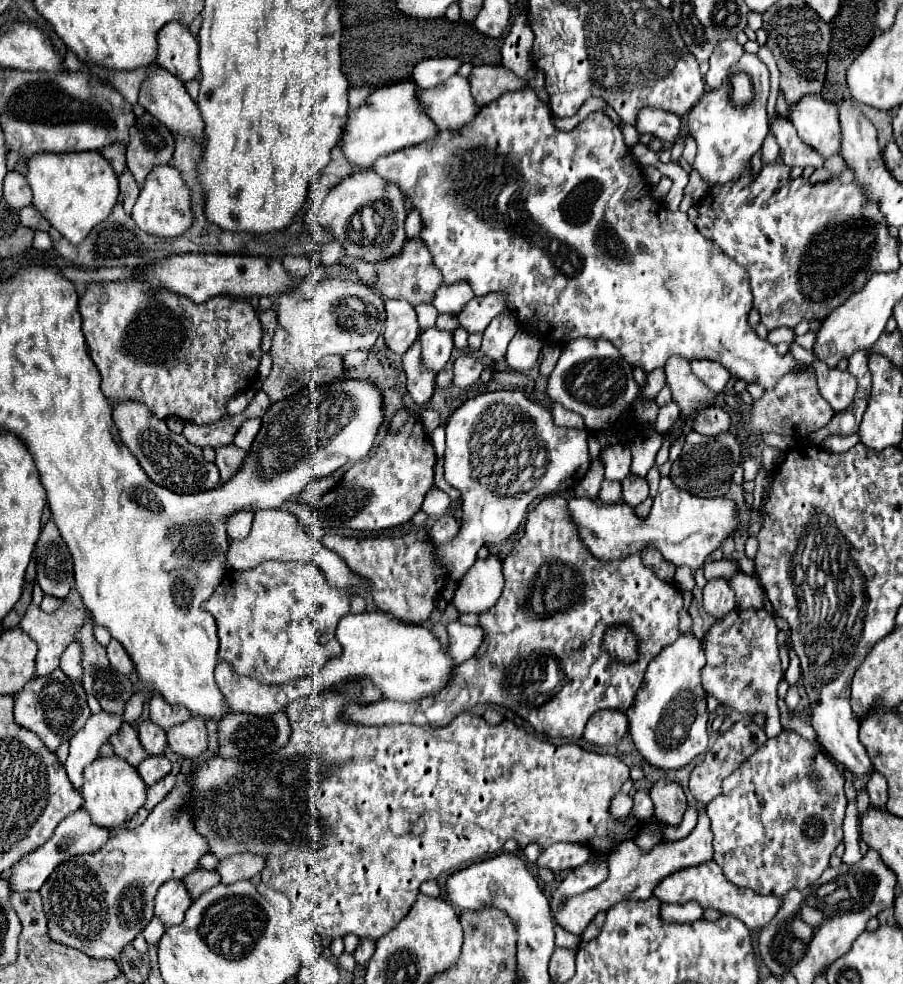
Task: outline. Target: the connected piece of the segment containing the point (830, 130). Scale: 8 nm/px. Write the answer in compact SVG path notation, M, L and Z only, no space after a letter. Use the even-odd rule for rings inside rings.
M809 94L791 108L789 118L797 128L799 138L819 154L829 158L839 152L841 126L835 104L823 100L819 94Z

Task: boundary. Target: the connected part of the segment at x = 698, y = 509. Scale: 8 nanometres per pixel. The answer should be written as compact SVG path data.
M661 476L659 494L647 518L639 518L627 504L595 504L589 498L567 500L569 516L579 530L579 536L589 552L599 560L619 560L645 548L655 548L675 566L703 568L707 556L739 528L735 502L729 498L699 498L675 488L669 476Z

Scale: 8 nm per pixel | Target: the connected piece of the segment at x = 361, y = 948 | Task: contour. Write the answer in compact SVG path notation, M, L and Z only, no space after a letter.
M363 938L363 940L359 942L357 950L355 950L355 960L357 960L357 964L359 964L359 966L367 964L369 958L371 958L371 954L373 954L373 950L375 950L375 942L371 942L369 938Z

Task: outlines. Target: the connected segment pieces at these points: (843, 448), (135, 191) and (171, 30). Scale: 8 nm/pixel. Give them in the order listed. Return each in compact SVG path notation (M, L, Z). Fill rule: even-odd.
M831 434L825 440L825 448L829 452L847 452L849 448L853 448L859 442L859 434L849 434L849 436L841 436L841 434Z
M125 170L123 176L119 176L119 202L123 204L127 214L131 214L131 208L133 208L137 196L139 196L139 186L137 186L133 174L129 170Z
M179 22L165 24L157 36L159 54L157 64L169 70L179 80L187 82L199 76L199 40L191 30Z

